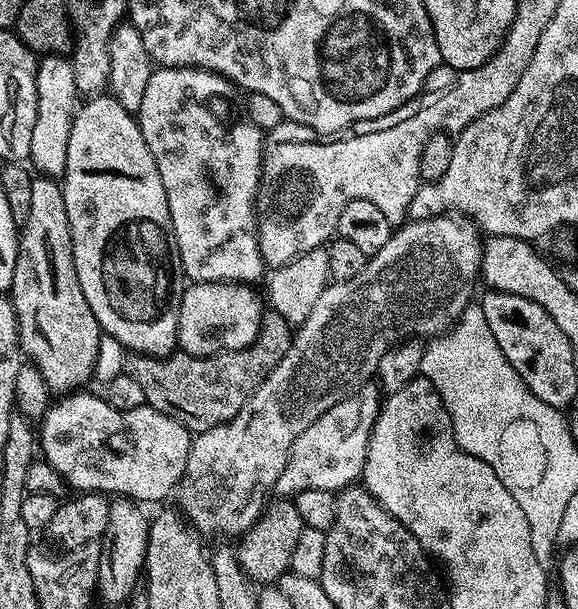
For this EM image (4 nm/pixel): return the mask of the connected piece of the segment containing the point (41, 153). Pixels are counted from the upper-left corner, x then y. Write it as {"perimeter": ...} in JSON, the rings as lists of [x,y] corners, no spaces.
{"perimeter":[[[43,56],[35,68],[37,80],[37,124],[33,124],[33,141],[29,143],[30,165],[36,166],[40,175],[62,179],[69,160],[69,132],[75,119],[79,89],[73,80],[73,68],[63,56]]]}

